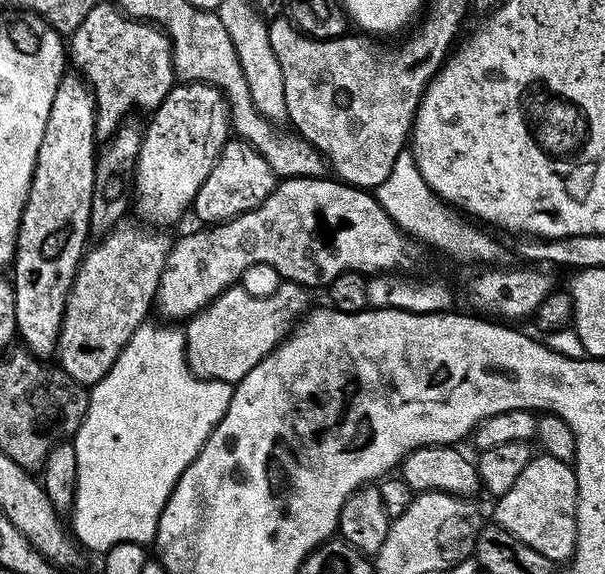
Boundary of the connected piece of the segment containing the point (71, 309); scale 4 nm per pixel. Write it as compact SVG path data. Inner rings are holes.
M121 223L102 236L97 241L98 245L90 244L81 258L81 266L73 280L65 304L55 357L60 368L80 385L92 387L107 375L116 357L123 351L124 345L135 335L136 329L147 321L150 316L149 309L151 313L157 300L157 288L161 272L165 270L165 261L169 257L171 237L165 234L168 232L137 225Z

